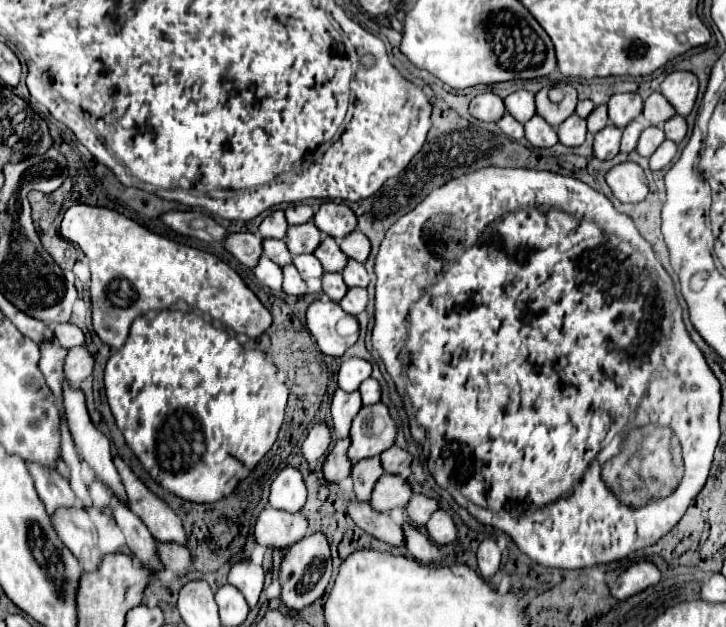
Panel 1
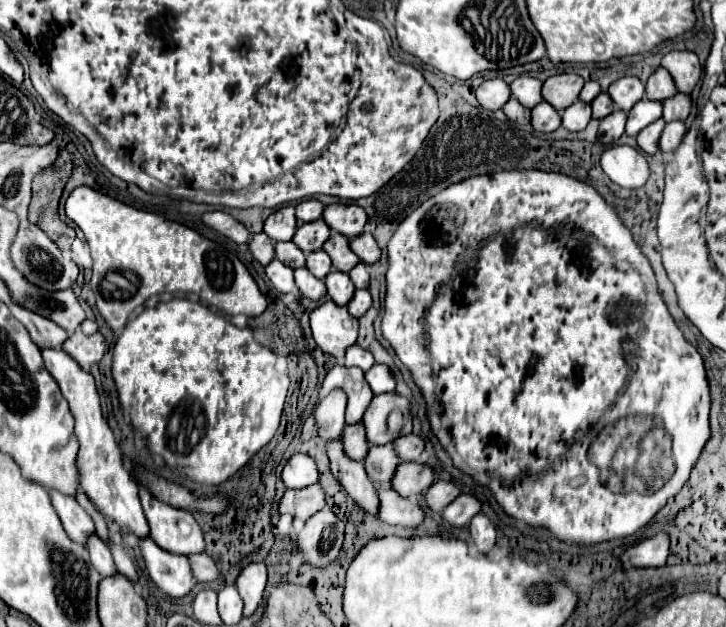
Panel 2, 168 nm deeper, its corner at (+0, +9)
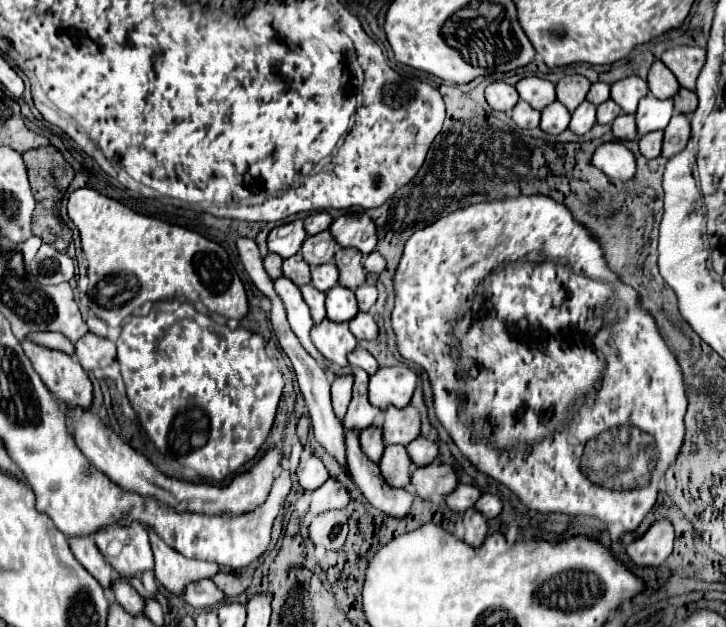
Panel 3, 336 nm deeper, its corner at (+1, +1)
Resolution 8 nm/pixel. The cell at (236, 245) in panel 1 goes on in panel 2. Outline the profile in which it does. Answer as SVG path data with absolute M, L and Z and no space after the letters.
M265 233L253 235L253 239L251 239L251 243L249 243L249 249L251 249L253 257L255 257L261 265L267 265L267 263L275 257L275 241L271 241Z

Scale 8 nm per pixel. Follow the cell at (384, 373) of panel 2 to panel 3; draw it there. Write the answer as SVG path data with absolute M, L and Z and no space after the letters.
M406 365L378 369L370 377L370 403L382 411L388 405L406 407L412 399L414 387L416 373L410 371Z

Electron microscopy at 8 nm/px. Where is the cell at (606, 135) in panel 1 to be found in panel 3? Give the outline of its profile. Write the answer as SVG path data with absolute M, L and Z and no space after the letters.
M618 115L612 123L612 135L618 141L632 141L636 139L636 121L634 115Z

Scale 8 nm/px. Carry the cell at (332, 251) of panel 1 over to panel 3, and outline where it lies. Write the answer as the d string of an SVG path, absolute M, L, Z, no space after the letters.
M338 249L334 255L334 263L340 271L340 285L348 289L356 289L366 281L366 273L362 267L362 253L358 249Z

